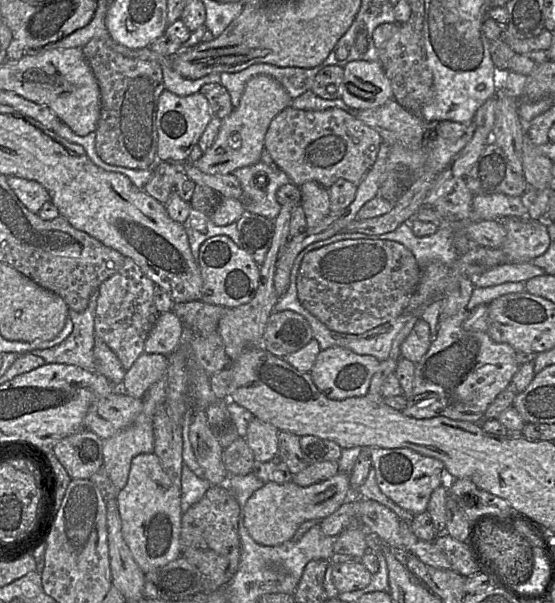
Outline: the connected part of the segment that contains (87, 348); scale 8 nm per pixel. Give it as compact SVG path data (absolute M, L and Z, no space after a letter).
M94 293L90 297L87 308L81 312L69 310L73 330L64 341L51 348L33 350L25 354L39 356L46 364L75 365L95 371L93 345L96 299L97 293Z

